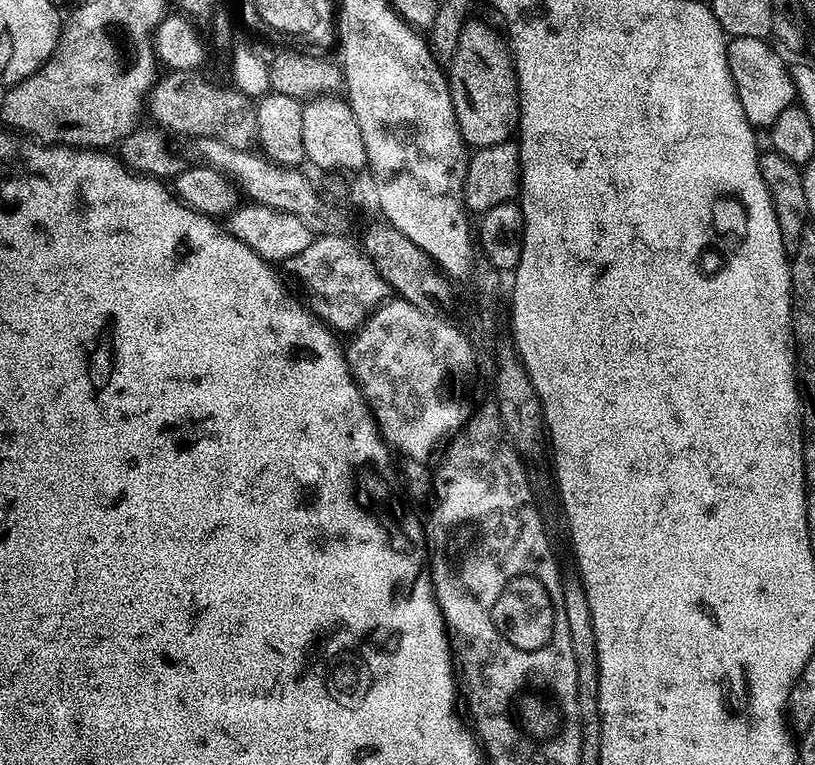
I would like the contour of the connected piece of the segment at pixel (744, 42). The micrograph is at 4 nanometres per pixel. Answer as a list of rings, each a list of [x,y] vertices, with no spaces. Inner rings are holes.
[[[741,36],[731,37],[728,41],[728,65],[736,83],[736,93],[749,124],[757,129],[767,129],[770,122],[776,120],[784,108],[789,107],[790,100],[784,97],[784,91],[787,88],[789,91],[794,84],[789,69],[788,72],[784,69],[783,58],[768,43],[767,39]]]

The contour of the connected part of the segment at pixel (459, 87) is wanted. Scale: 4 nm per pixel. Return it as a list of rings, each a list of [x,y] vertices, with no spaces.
[[[472,18],[465,22],[458,36],[457,48],[446,68],[448,88],[452,91],[454,114],[460,133],[465,144],[476,150],[507,141],[517,131],[520,122],[520,87],[516,81],[514,53],[505,33],[497,28],[491,28],[484,20]]]

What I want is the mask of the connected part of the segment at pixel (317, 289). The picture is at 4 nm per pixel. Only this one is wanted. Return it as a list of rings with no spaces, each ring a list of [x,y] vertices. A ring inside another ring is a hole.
[[[344,234],[317,235],[310,242],[310,246],[306,246],[306,250],[302,250],[302,254],[291,256],[286,261],[286,268],[296,272],[301,286],[304,287],[305,294],[308,295],[306,304],[311,311],[315,312],[329,328],[337,333],[355,334],[359,332],[369,316],[389,299],[390,289],[368,253],[357,241],[355,244],[354,241],[347,240],[346,236]]]

